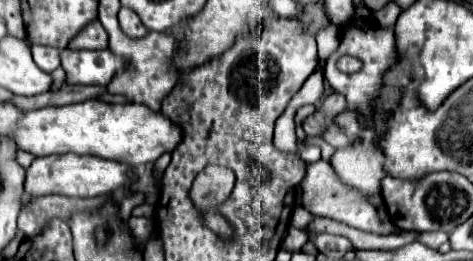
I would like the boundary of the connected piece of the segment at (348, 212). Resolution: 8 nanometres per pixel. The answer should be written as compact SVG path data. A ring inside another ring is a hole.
M326 160L306 164L306 176L304 176L304 180L302 180L300 186L302 186L302 192L304 192L302 206L304 206L308 212L312 212L314 216L326 216L326 218L332 218L332 220L350 224L350 226L354 226L354 228L358 228L358 230L374 232L374 234L382 234L382 236L396 230L396 228L392 226L392 222L380 222L378 216L376 216L374 206L368 204L368 202L360 196L360 192L352 192L352 188L340 180L340 176L338 176L336 170L332 168L332 164L326 162Z

